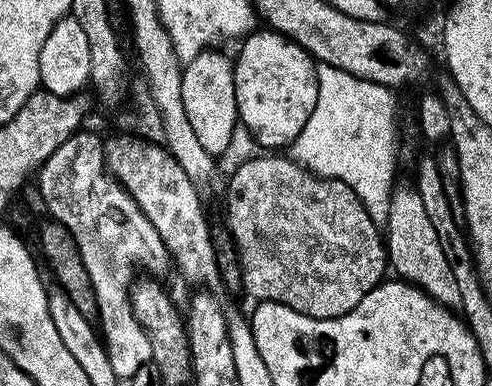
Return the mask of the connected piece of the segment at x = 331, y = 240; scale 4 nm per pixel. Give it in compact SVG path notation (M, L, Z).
M263 153L260 159L247 159L236 169L225 183L225 200L227 199L227 223L231 226L231 235L235 238L235 247L239 250L239 263L243 266L243 287L252 295L255 301L270 301L284 303L289 309L297 309L297 313L305 313L314 319L332 319L341 317L352 311L378 283L384 282L383 270L388 270L387 249L384 236L381 234L380 224L374 223L367 212L367 204L349 189L339 179L322 179L312 171L302 167L290 157L284 157L279 153Z

